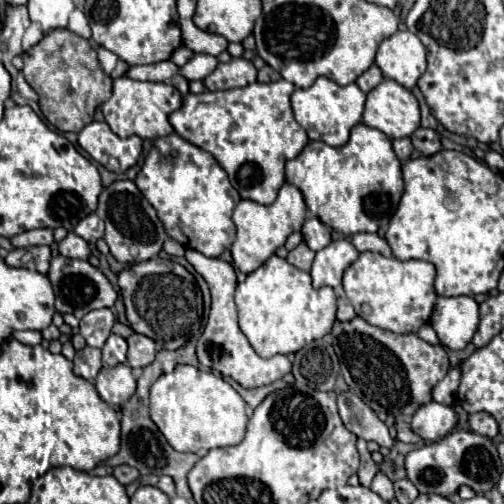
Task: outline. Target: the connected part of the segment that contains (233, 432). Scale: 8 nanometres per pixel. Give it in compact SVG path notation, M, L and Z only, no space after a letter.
M185 364L177 366L171 374L159 376L151 386L149 414L177 452L235 446L243 440L247 428L247 412L239 392L221 376Z

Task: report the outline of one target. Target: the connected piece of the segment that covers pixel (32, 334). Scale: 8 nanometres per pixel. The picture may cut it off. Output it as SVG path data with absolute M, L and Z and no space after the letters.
M23 330L23 332L15 332L15 334L13 334L13 338L15 338L15 340L19 340L19 342L23 342L23 344L29 344L29 346L37 346L37 344L41 344L41 340L43 340L41 332L37 332L37 330Z

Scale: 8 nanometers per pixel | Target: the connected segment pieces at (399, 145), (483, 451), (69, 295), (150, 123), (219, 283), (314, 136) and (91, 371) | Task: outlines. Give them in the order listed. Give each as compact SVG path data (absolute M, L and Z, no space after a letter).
M397 138L397 140L393 140L393 150L395 150L397 158L401 162L405 162L411 156L411 152L413 152L413 144L411 144L409 138Z
M455 430L437 442L411 450L405 456L405 470L407 470L407 478L417 486L421 494L451 496L463 484L471 486L481 494L491 490L499 482L503 464L499 460L495 444L489 438L479 436L471 430Z
M55 256L51 260L51 268L49 268L49 280L53 284L55 290L55 308L59 314L73 314L77 318L83 318L87 312L95 310L95 308L111 308L117 300L117 292L113 290L111 282L105 278L105 274L91 266L87 260L71 260L65 256Z
M121 76L113 80L113 94L109 100L101 104L101 110L105 114L105 122L109 124L109 128L121 138L127 138L127 136L159 138L173 132L173 126L169 124L167 118L179 106L181 106L181 92L175 86L169 86L163 82L139 82L139 80Z
M187 250L185 252L185 260L207 280L209 290L211 290L211 314L207 320L207 326L197 342L197 356L199 362L207 368L219 370L223 376L233 378L235 382L239 382L243 388L257 388L257 386L265 386L271 384L279 378L283 378L285 374L291 372L291 362L287 356L277 354L273 358L261 358L249 344L249 340L245 338L245 334L241 332L239 324L237 324L237 308L235 308L235 286L237 286L237 276L235 270L229 262L223 262L219 258L207 258L197 250Z
M321 76L309 88L297 88L291 94L291 106L295 120L305 128L309 140L321 140L329 146L343 146L349 140L349 132L361 122L365 108L365 94L357 84L339 86L333 80Z
M85 346L83 350L79 350L73 358L75 364L75 374L85 378L85 380L95 380L97 372L101 370L101 350L99 348L91 348Z

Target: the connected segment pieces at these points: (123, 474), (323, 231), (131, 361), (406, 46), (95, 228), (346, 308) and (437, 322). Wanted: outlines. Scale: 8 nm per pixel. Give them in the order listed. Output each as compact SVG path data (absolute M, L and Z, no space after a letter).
M121 464L121 466L117 466L117 468L113 470L113 476L115 476L121 484L129 484L129 482L133 482L133 480L139 478L139 470L137 470L137 468L131 468L131 466L127 466L127 464Z
M311 216L305 224L303 224L303 242L311 248L311 250L321 250L331 242L331 228L325 226L319 218Z
M133 332L127 338L127 344L129 344L129 350L127 350L127 362L125 364L129 368L143 368L155 360L157 344L151 338Z
M397 30L381 42L375 64L385 78L391 78L405 88L413 88L425 72L425 56L427 50L413 32Z
M89 214L73 228L73 232L83 240L95 244L99 238L103 238L103 222L99 220L97 214Z
M339 298L337 320L341 320L341 322L347 322L347 320L351 320L351 318L355 318L355 310L353 310L353 306L349 304L349 300L347 300L347 298Z
M439 296L429 322L445 348L463 350L477 330L479 306L469 296Z

